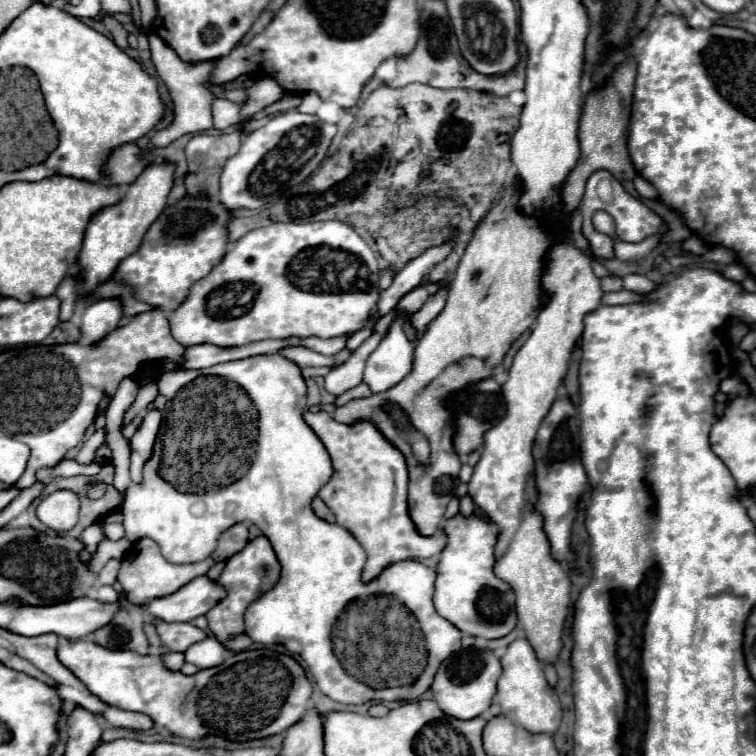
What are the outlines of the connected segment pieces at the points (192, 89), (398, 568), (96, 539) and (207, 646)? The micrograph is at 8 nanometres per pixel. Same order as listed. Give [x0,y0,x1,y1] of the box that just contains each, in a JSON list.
[[148,33,218,147],[122,355,462,705],[80,523,104,559],[184,637,220,669]]

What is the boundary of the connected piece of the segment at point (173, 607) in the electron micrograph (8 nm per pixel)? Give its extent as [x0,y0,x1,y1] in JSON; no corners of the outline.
[140,575,224,623]

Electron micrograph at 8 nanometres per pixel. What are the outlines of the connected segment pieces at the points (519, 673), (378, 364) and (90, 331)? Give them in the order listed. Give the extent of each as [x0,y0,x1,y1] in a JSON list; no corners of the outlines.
[[496,639,562,733],[364,315,414,393],[82,299,122,343]]

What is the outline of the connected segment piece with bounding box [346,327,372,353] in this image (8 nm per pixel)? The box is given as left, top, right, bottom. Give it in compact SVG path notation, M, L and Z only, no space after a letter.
M368 327L368 329L364 329L364 331L358 331L356 335L352 335L352 337L346 341L346 349L348 349L350 353L354 353L370 333L372 333L372 329L370 329L370 327Z

